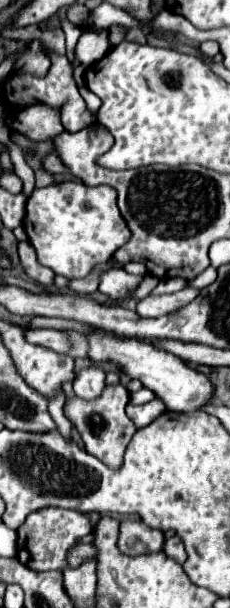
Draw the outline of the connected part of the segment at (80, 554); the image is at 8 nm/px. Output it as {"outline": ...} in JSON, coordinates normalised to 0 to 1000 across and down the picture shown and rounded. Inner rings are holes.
{"outline":[[[343,895],[296,908],[296,926],[313,934],[335,934],[409,913],[417,913],[417,901],[404,895]]]}

